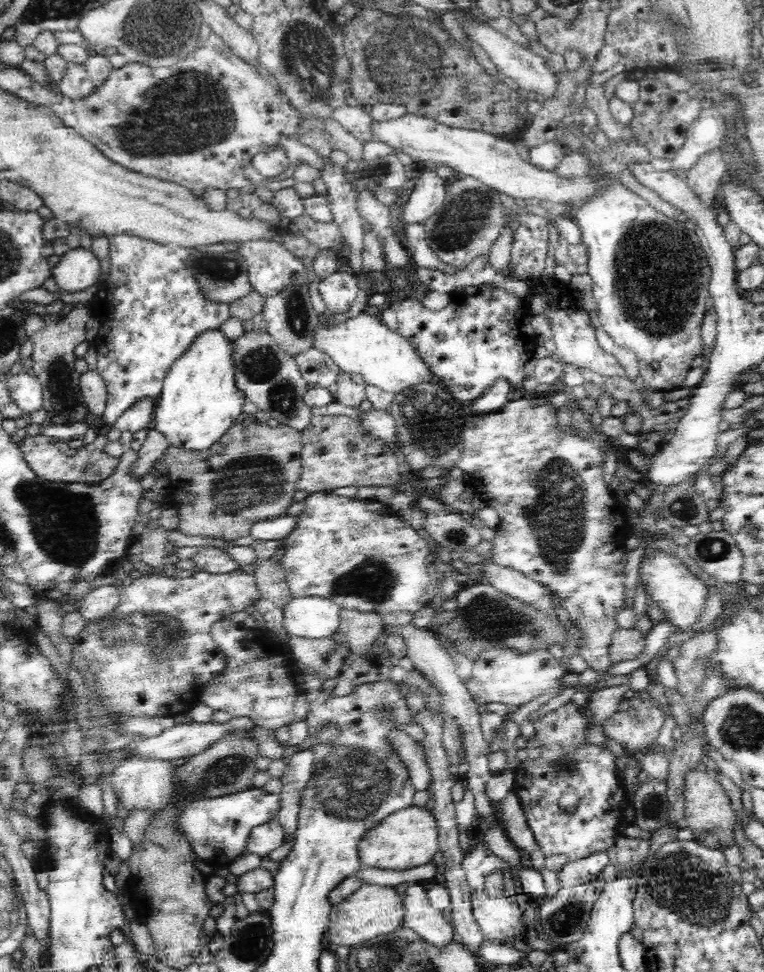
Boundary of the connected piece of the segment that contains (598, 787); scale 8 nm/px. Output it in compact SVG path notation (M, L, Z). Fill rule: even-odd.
M572 700L532 721L536 736L528 740L528 760L520 764L526 776L516 776L526 820L541 845L545 867L558 873L568 862L607 851L618 834L620 816L631 801L623 778L616 775L614 755L605 746L584 745L587 718Z

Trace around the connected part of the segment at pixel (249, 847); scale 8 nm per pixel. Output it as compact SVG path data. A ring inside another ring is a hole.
M277 817L252 829L246 842L246 853L268 857L272 850L284 844L284 827Z

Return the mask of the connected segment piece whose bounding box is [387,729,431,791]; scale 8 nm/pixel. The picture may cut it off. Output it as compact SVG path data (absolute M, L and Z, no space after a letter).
M392 730L387 739L404 762L416 791L425 791L431 785L431 771L423 748L402 730Z

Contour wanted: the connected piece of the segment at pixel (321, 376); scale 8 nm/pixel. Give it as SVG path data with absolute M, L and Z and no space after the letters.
M311 348L294 354L294 359L309 387L329 389L339 382L340 367L322 351Z

